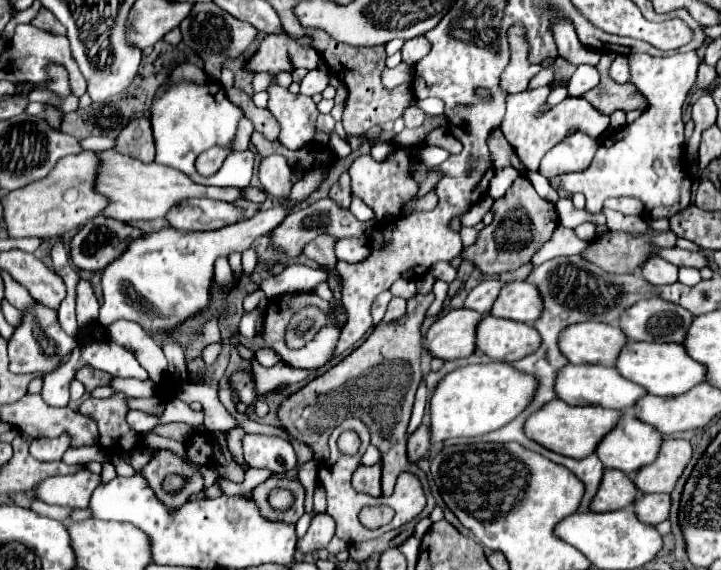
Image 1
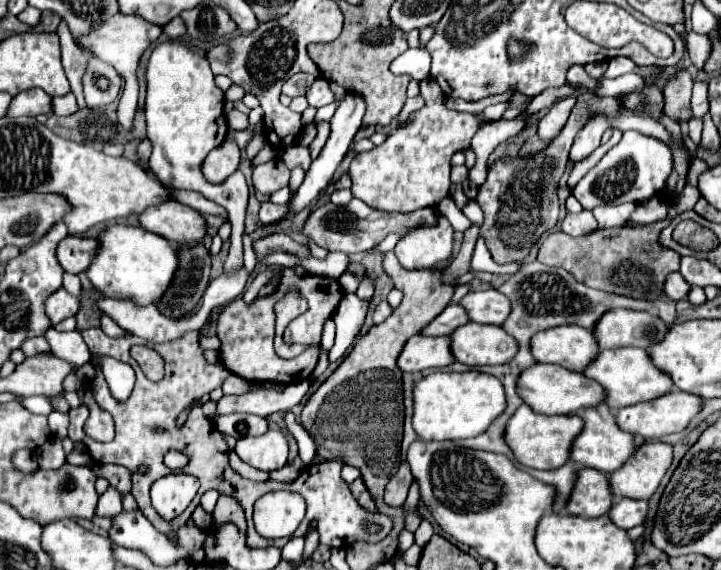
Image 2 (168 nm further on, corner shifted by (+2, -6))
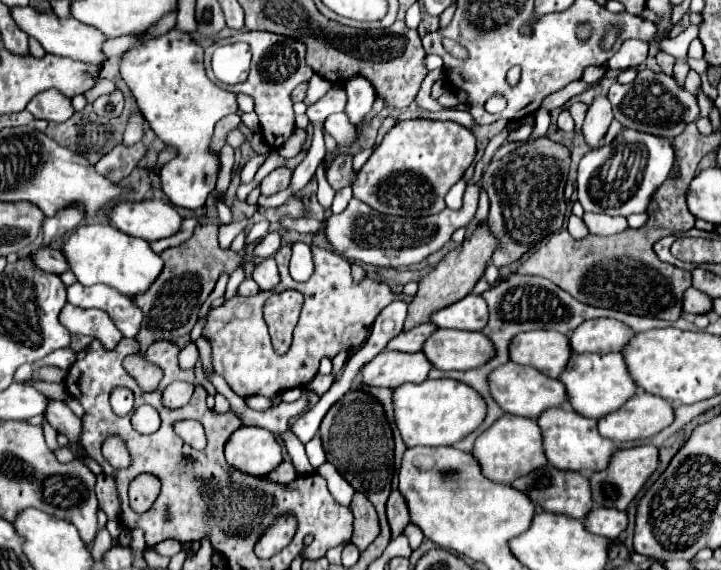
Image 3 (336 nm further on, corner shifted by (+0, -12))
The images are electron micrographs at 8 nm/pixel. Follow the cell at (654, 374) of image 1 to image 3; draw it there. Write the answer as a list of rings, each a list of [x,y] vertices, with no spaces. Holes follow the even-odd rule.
[[[620,352],[610,354],[572,354],[566,370],[560,374],[560,380],[572,396],[570,406],[586,418],[600,418],[620,410],[634,394],[636,382],[628,372],[626,360]]]

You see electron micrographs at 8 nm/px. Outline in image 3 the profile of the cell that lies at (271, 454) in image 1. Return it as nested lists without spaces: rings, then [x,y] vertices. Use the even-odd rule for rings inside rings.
[[[240,426],[226,444],[226,460],[250,476],[268,476],[282,462],[282,448],[270,430]]]

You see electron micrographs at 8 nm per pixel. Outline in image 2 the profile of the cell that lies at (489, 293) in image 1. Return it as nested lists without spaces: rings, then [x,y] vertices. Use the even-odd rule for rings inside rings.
[[[450,304],[446,306],[446,310],[436,316],[424,330],[422,330],[422,336],[446,336],[450,332],[454,332],[458,326],[466,324],[468,318],[466,318],[466,312],[462,306],[456,306],[456,304]]]

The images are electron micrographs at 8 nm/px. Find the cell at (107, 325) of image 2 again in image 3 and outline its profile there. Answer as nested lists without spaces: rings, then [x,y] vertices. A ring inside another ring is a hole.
[[[66,304],[60,312],[60,324],[68,328],[72,334],[92,336],[100,340],[106,348],[114,348],[122,340],[122,334],[114,326],[110,316],[106,316],[100,310],[84,310],[84,308]]]

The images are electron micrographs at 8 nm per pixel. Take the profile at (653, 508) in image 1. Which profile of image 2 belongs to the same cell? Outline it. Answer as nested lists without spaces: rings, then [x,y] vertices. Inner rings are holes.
[[[622,498],[622,500],[616,500],[612,504],[612,508],[608,510],[608,518],[618,526],[618,528],[634,528],[638,524],[644,522],[646,518],[646,512],[648,512],[648,502],[644,500],[628,500],[628,498]]]

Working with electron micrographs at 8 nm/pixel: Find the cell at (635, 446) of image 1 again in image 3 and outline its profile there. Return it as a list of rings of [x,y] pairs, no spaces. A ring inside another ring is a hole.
[[[568,406],[568,408],[556,408],[556,412],[544,412],[544,416],[540,416],[540,420],[536,422],[542,428],[544,452],[552,466],[560,470],[574,470],[574,472],[584,472],[584,474],[602,472],[608,468],[616,452],[616,444],[600,436],[598,420],[586,418]]]

